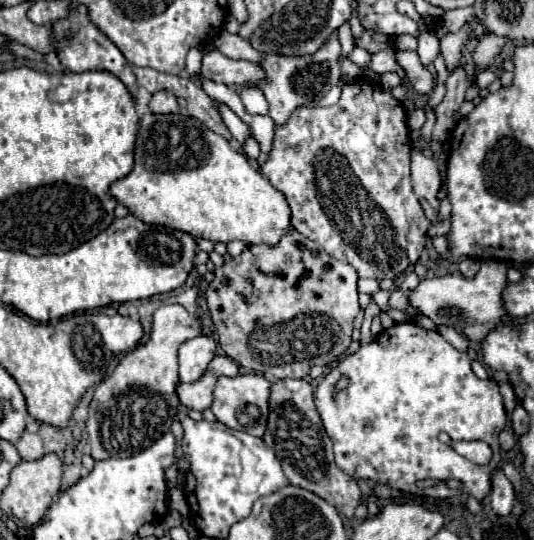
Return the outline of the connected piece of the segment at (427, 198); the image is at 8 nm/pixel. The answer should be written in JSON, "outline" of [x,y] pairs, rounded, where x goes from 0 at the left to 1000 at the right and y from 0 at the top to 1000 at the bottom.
{"outline":[[[770,278],[770,333],[773,333],[773,352],[781,370],[788,374],[796,400],[803,404],[807,415],[822,415],[822,315],[818,304],[807,293],[796,293],[788,281]]]}

